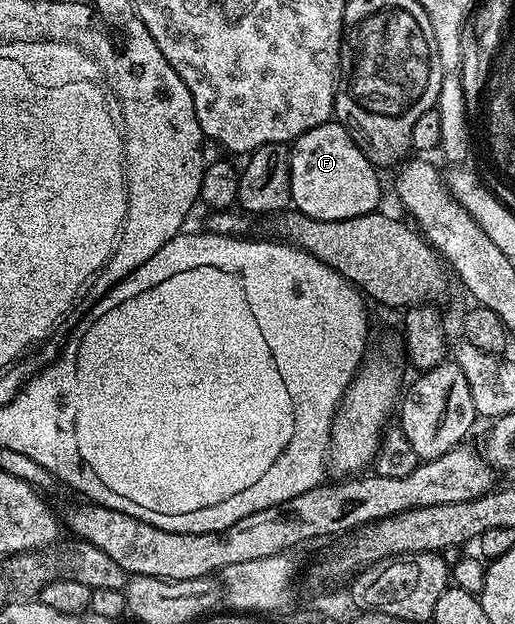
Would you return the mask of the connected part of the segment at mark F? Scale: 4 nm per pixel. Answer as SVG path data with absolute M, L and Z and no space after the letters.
M331 120L320 124L316 128L312 128L308 132L304 132L299 138L294 139L289 147L290 151L290 201L293 209L299 214L307 214L316 220L348 220L352 216L364 216L365 214L375 213L379 209L378 201L382 198L382 186L378 183L379 171L366 158L366 153L363 152L356 143L354 137L347 132L346 127L337 120Z

